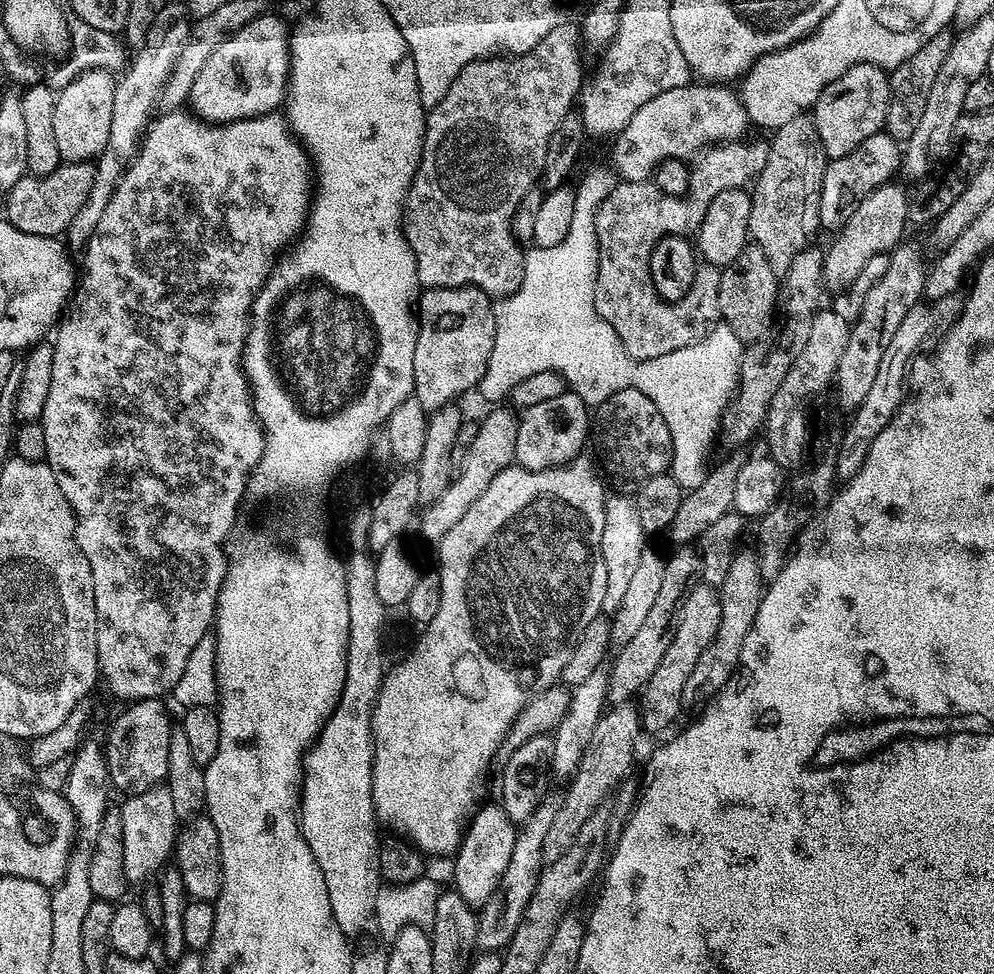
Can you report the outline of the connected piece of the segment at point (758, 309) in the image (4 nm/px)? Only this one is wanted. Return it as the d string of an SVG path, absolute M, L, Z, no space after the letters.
M749 242L742 254L724 267L719 276L720 285L714 288L714 304L720 307L719 319L727 328L734 330L742 342L765 339L773 327L774 313L778 308L778 274L770 266L766 254Z

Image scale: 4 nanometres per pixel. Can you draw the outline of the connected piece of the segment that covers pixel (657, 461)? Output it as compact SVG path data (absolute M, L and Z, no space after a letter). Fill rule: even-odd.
M623 388L606 402L594 408L594 444L600 447L602 472L610 481L613 489L632 494L640 485L654 478L655 475L667 473L672 467L672 439L670 426L666 426L666 418L658 414L658 406L642 394L642 390Z

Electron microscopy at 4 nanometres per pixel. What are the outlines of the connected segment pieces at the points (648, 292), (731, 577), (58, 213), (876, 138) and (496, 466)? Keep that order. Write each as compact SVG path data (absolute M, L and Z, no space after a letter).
M752 140L749 144L745 142L725 142L723 144L714 144L705 147L699 153L698 159L695 161L692 168L692 177L690 178L690 190L686 196L671 196L670 194L662 194L662 190L658 190L651 183L629 184L627 182L617 183L613 188L612 193L605 198L602 206L596 215L596 237L598 238L598 274L596 275L596 289L594 290L594 302L596 303L596 312L599 316L610 324L618 338L622 342L622 346L626 350L626 354L633 357L635 360L653 360L654 358L662 358L662 354L670 354L674 350L682 350L686 346L696 343L698 332L688 325L688 316L684 312L680 312L681 305L676 302L663 300L656 292L656 287L652 281L652 275L648 267L650 266L650 254L654 250L654 246L664 236L686 236L689 238L695 237L696 231L702 226L702 218L706 218L706 210L710 206L710 202L714 202L714 198L718 198L718 194L722 194L726 190L734 190L735 188L747 189L749 185L755 181L757 176L762 174L762 170L768 161L768 144L765 141Z
M755 551L739 552L729 559L724 580L718 585L722 606L722 618L718 618L718 634L714 634L710 646L702 650L698 662L694 662L694 670L690 670L690 678L686 678L686 686L682 690L682 705L685 709L703 709L709 700L715 698L732 681L740 666L742 642L746 642L746 634L750 634L750 626L754 626L762 595L760 563Z
M87 160L62 162L50 174L45 176L24 175L14 188L6 193L8 213L6 219L18 230L35 236L60 238L65 235L70 222L81 210L90 194L96 172L95 163Z
M881 130L874 133L862 146L850 150L837 160L829 160L826 166L826 174L822 178L822 202L820 203L820 226L821 229L833 228L839 230L844 223L854 214L864 197L868 196L878 186L889 183L895 172L899 173L902 168L901 145L887 131Z
M500 408L497 412L492 412L484 421L479 421L474 442L463 453L464 461L459 461L458 471L455 473L452 485L438 498L438 502L427 505L419 513L420 532L426 539L432 542L439 542L454 526L458 526L466 510L478 502L482 490L494 482L494 478L502 470L513 467L516 459L516 443L518 442L518 426L520 425L517 413L515 411L507 412Z

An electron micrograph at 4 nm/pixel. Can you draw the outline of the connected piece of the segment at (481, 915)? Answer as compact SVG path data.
M548 802L541 803L528 821L517 831L514 851L511 854L506 874L502 876L499 889L479 909L477 915L477 940L476 947L482 952L501 951L513 940L518 926L521 924L522 914L533 897L540 873L544 868L543 846L553 824L555 807Z

